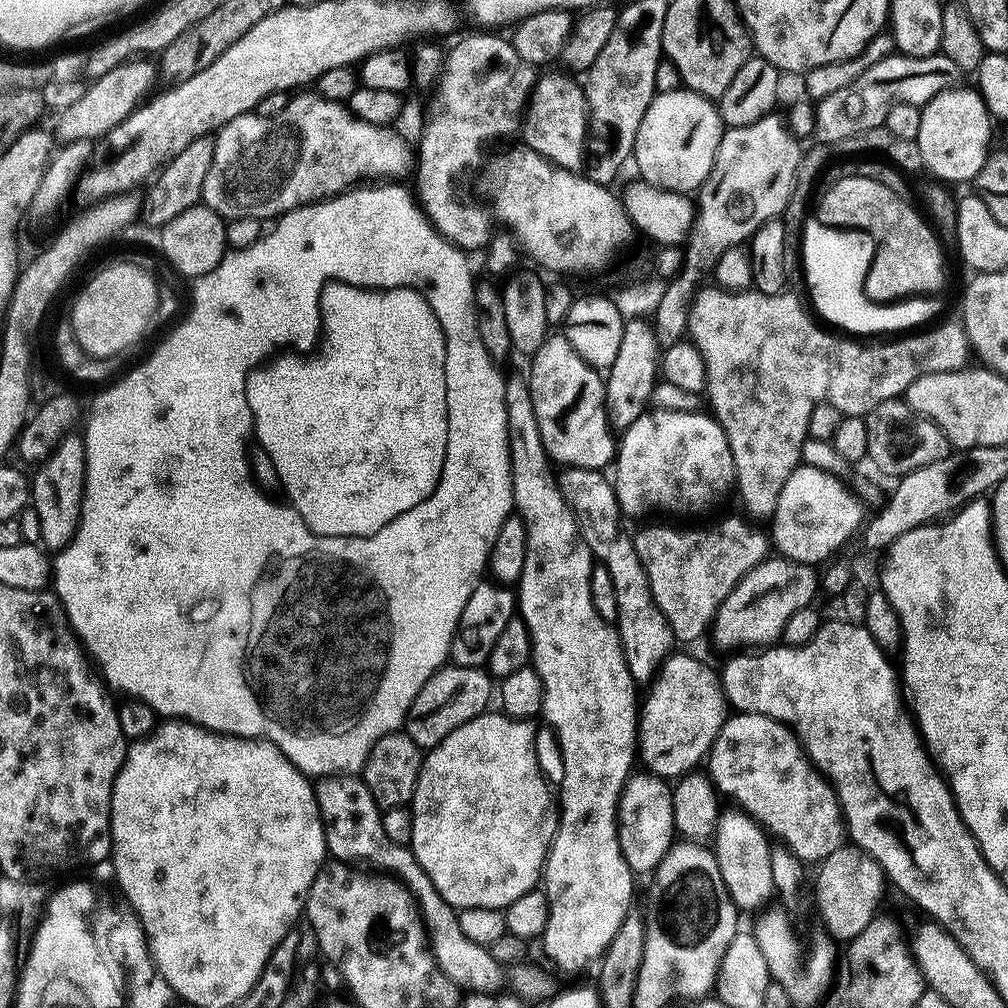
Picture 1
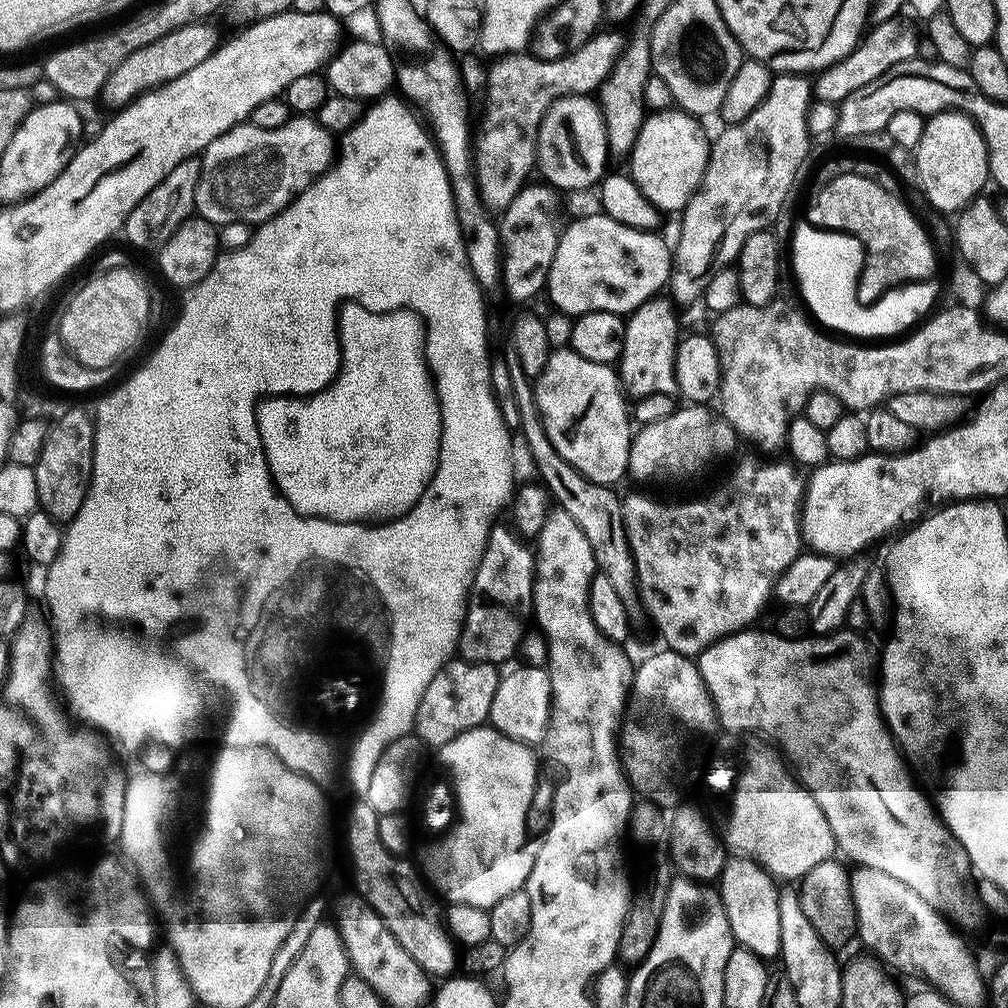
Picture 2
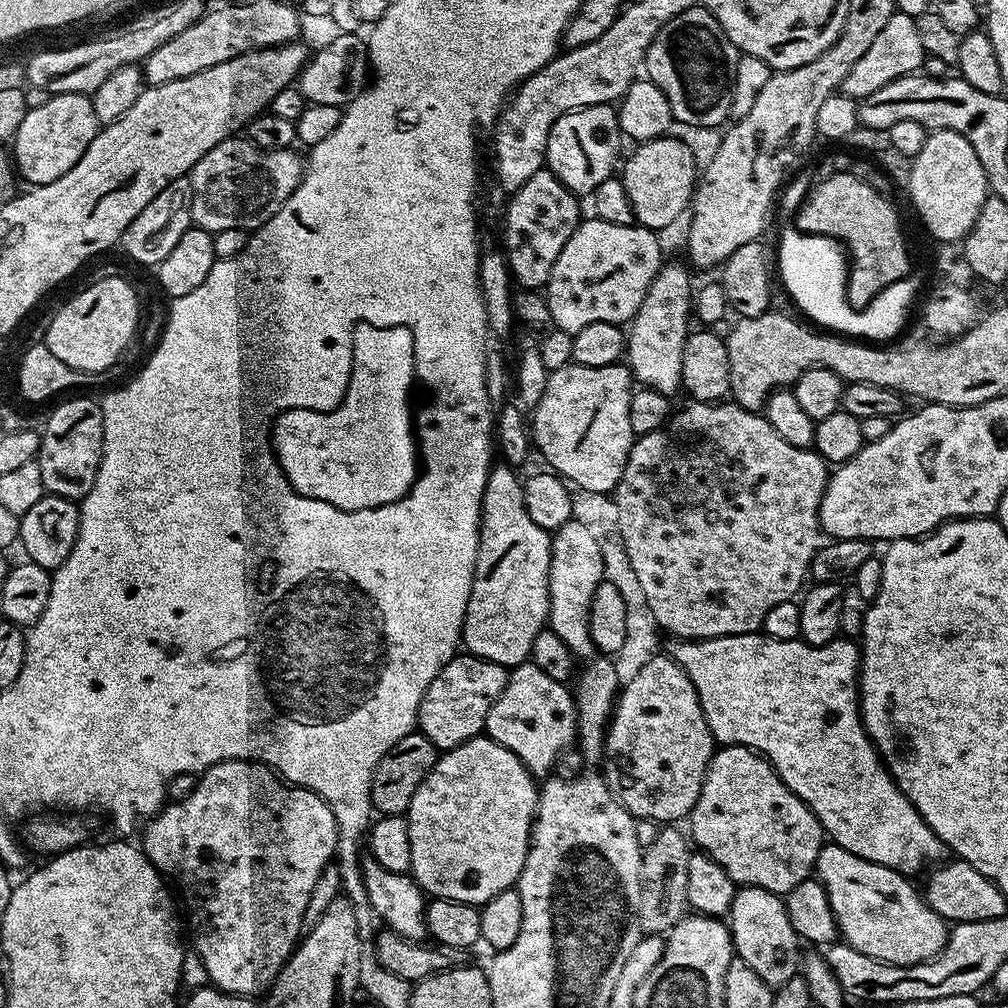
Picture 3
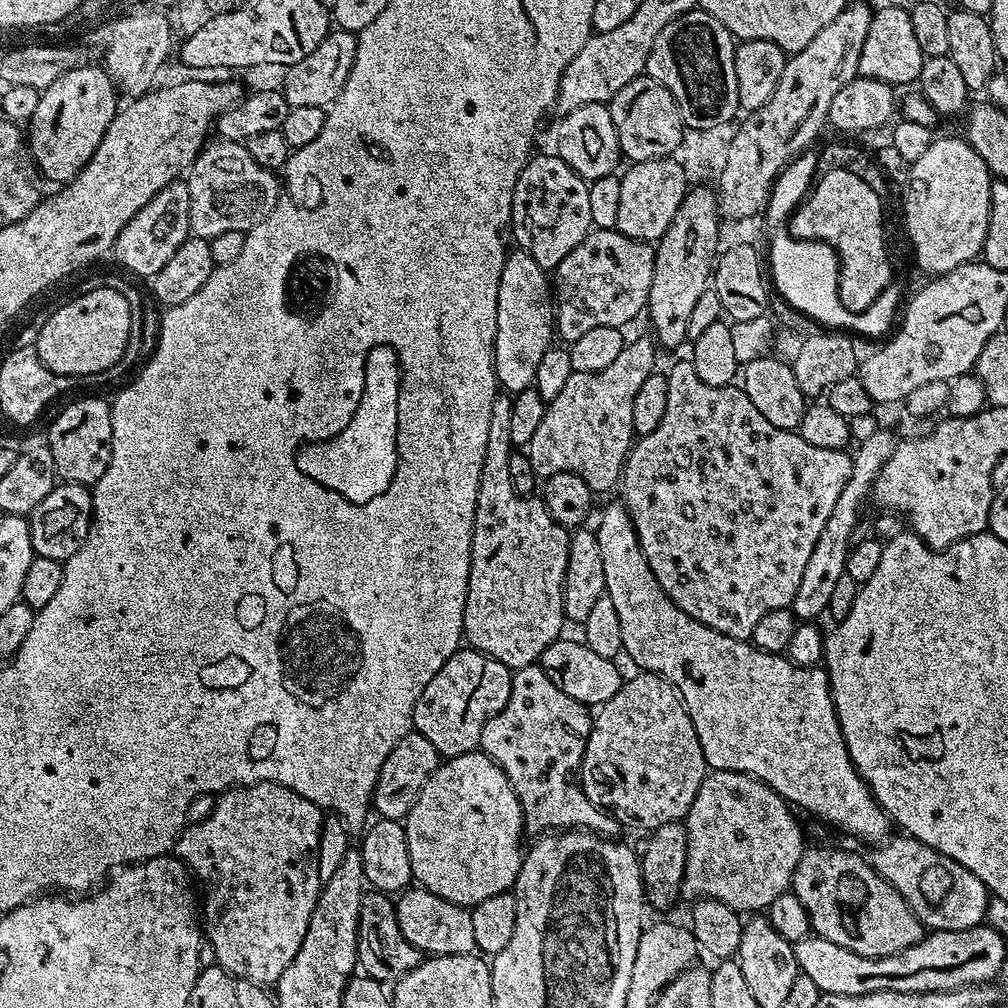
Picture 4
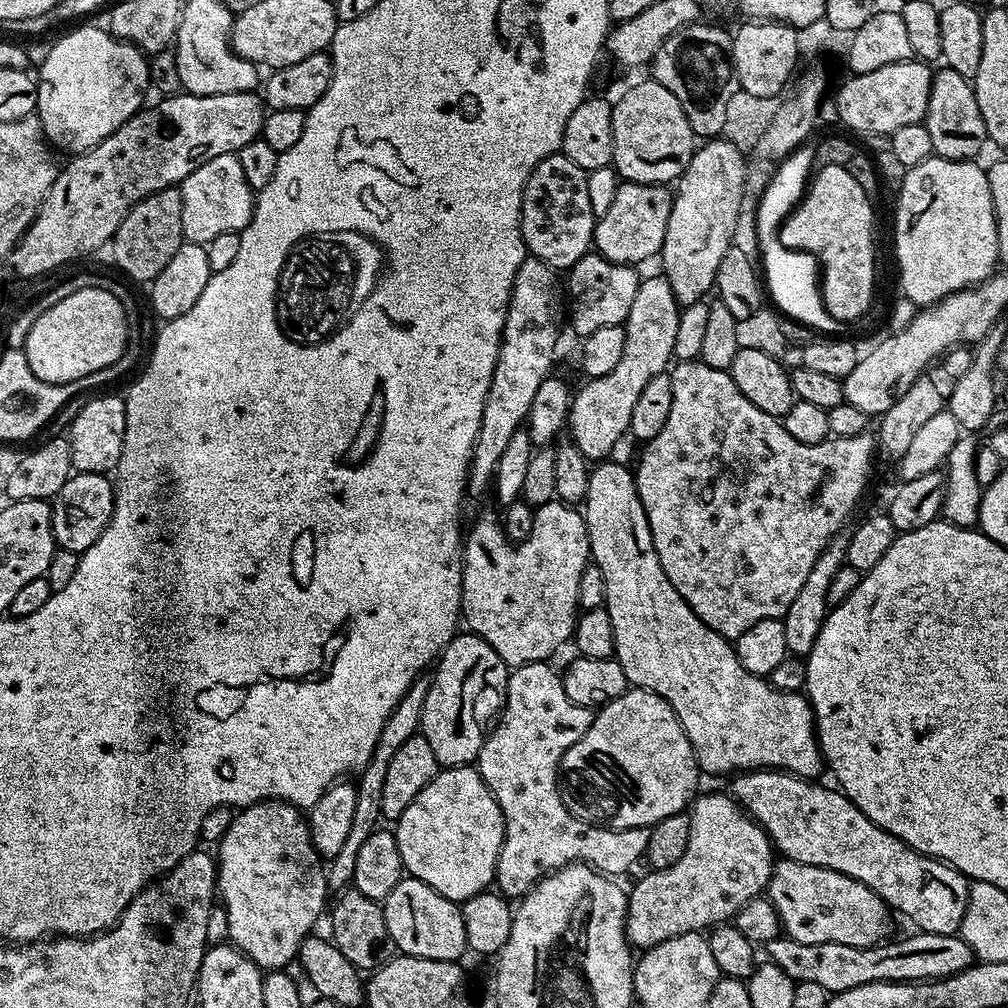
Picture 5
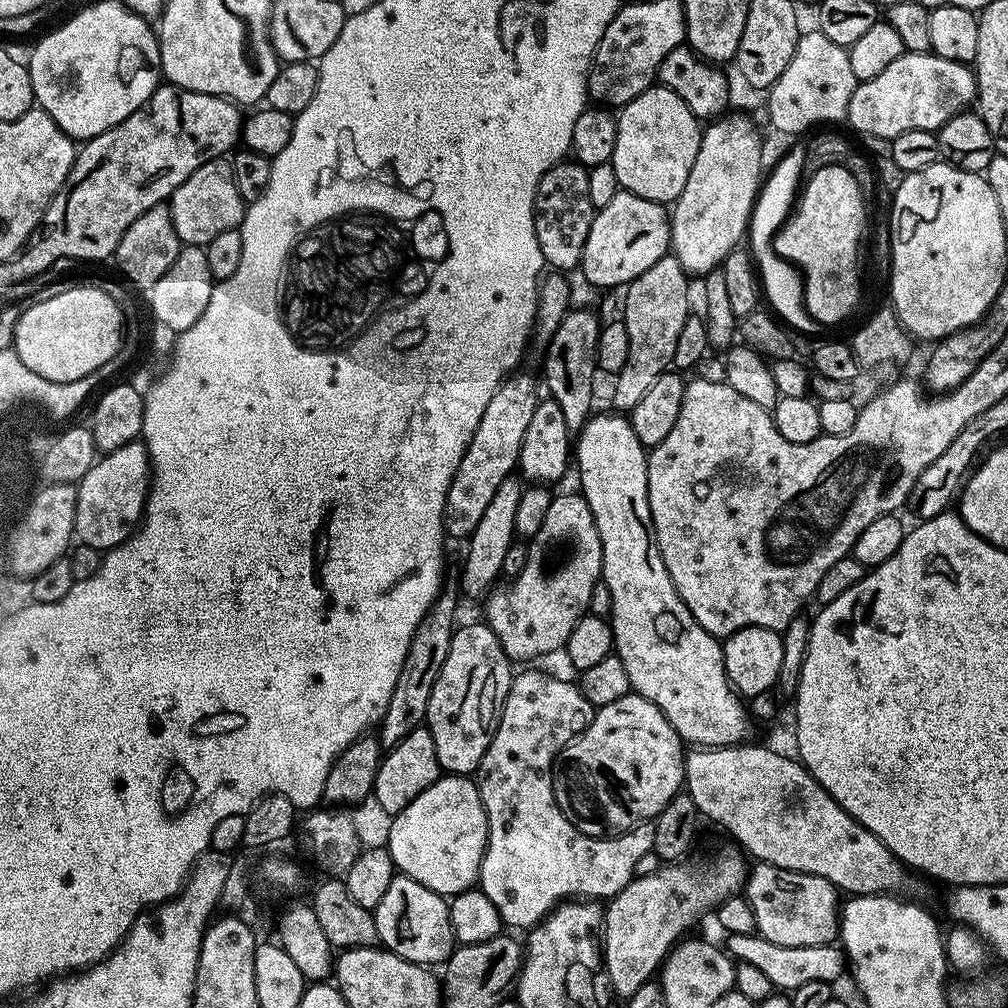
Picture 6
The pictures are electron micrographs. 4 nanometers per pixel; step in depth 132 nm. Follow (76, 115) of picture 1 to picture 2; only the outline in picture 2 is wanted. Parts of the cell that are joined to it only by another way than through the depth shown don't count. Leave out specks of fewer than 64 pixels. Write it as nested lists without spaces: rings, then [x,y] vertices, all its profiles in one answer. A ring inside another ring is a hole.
[[[208,22],[187,24],[158,38],[158,42],[150,42],[150,46],[134,50],[134,54],[123,60],[114,70],[114,74],[110,74],[110,78],[104,84],[102,100],[105,100],[112,110],[119,110],[145,92],[150,92],[162,84],[169,84],[171,80],[194,70],[194,66],[206,62],[208,55],[218,46],[218,39],[216,40],[216,34],[210,25]]]

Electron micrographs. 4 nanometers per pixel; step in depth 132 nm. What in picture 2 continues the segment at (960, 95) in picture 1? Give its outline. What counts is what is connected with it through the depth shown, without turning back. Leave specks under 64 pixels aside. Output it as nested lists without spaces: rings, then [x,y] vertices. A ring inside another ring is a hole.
[[[949,110],[938,112],[934,116],[927,117],[924,121],[924,133],[922,142],[914,149],[918,174],[921,175],[919,187],[924,188],[924,196],[940,212],[959,213],[972,200],[981,195],[984,183],[989,183],[988,148],[984,145],[984,136],[980,128],[972,121],[971,116],[965,116],[963,112]]]

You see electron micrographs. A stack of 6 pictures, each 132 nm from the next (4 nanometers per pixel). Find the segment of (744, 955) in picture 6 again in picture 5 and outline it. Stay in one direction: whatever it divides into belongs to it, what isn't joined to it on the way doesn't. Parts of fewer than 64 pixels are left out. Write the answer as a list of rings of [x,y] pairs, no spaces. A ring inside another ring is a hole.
[[[917,931],[915,935],[908,936],[905,940],[893,939],[874,948],[842,946],[838,942],[807,944],[781,938],[770,941],[766,946],[766,952],[768,952],[767,959],[779,966],[791,980],[818,982],[818,986],[826,986],[829,994],[854,990],[854,986],[866,986],[875,980],[901,982],[945,980],[948,976],[972,967],[974,963],[972,950],[960,935],[943,936],[921,931]]]

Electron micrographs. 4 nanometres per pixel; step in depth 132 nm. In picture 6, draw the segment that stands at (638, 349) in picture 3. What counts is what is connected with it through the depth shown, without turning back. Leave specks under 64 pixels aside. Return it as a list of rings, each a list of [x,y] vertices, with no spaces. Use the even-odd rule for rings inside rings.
[[[731,114],[725,115],[723,118],[717,118],[707,125],[703,129],[700,145],[698,146],[698,158],[694,158],[694,166],[690,166],[690,178],[686,178],[686,186],[682,186],[682,194],[671,205],[670,219],[672,221],[672,242],[670,245],[671,255],[676,257],[676,261],[684,268],[685,272],[691,274],[693,277],[703,278],[708,275],[709,272],[713,272],[718,267],[723,265],[724,260],[733,252],[736,248],[741,247],[742,241],[745,239],[746,233],[750,228],[750,221],[752,219],[752,209],[756,207],[756,197],[760,195],[760,189],[762,187],[762,177],[765,175],[766,169],[763,166],[762,154],[764,136],[762,132],[756,129],[756,124],[744,114]]]

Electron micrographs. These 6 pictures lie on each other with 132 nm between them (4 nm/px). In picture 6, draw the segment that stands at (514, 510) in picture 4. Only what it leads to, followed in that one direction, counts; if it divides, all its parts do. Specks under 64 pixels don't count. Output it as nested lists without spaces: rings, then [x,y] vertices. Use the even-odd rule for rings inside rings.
[[[582,494],[576,496],[553,495],[550,510],[546,510],[546,522],[542,530],[531,537],[528,544],[526,570],[518,574],[505,592],[493,591],[487,597],[483,619],[492,627],[498,638],[500,648],[509,661],[532,660],[535,656],[548,656],[567,645],[570,630],[588,612],[590,594],[594,586],[602,580],[602,538],[598,538],[598,526],[594,514]]]

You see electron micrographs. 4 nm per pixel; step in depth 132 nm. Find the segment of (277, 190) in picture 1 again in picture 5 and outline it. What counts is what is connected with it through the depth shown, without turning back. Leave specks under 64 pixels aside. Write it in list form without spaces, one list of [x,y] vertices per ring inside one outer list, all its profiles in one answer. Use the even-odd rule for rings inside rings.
[[[222,154],[218,158],[210,158],[210,162],[198,166],[198,170],[194,170],[194,174],[190,174],[178,187],[182,194],[182,234],[187,243],[205,245],[218,234],[242,233],[244,227],[252,222],[254,193],[242,172],[239,155]]]

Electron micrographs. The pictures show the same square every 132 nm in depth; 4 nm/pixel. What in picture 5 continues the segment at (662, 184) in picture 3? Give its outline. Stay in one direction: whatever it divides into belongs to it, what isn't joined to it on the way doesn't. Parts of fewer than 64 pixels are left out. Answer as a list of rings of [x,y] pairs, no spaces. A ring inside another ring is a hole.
[[[621,183],[614,194],[614,202],[610,202],[610,210],[598,217],[594,248],[597,253],[612,263],[640,266],[643,260],[648,260],[659,253],[662,242],[666,238],[666,222],[670,222],[673,193],[662,184],[629,184]]]

